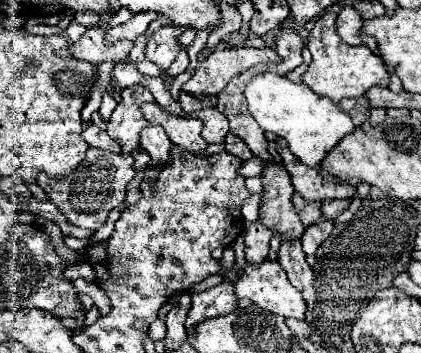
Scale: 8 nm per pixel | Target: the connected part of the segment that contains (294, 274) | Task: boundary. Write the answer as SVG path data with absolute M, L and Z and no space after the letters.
M300 240L283 242L279 248L279 264L285 268L291 284L305 294L307 310L309 304L315 304L315 276L312 268L306 261Z

